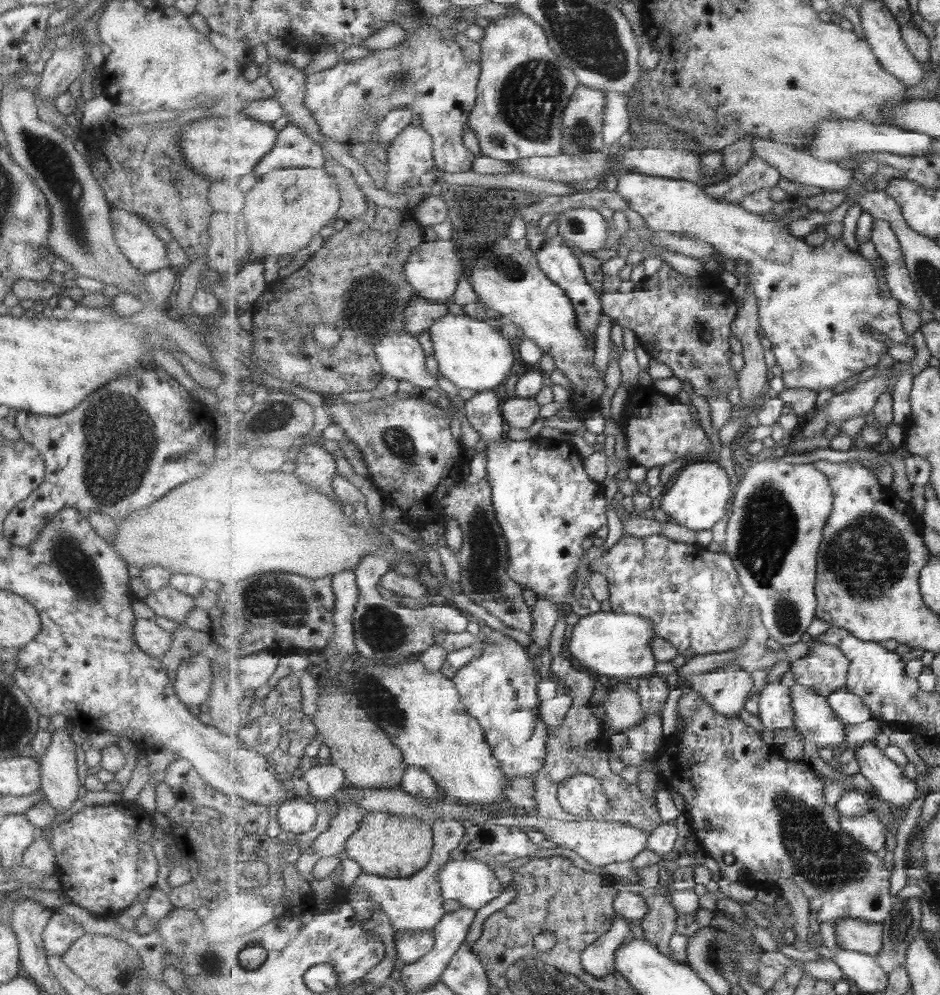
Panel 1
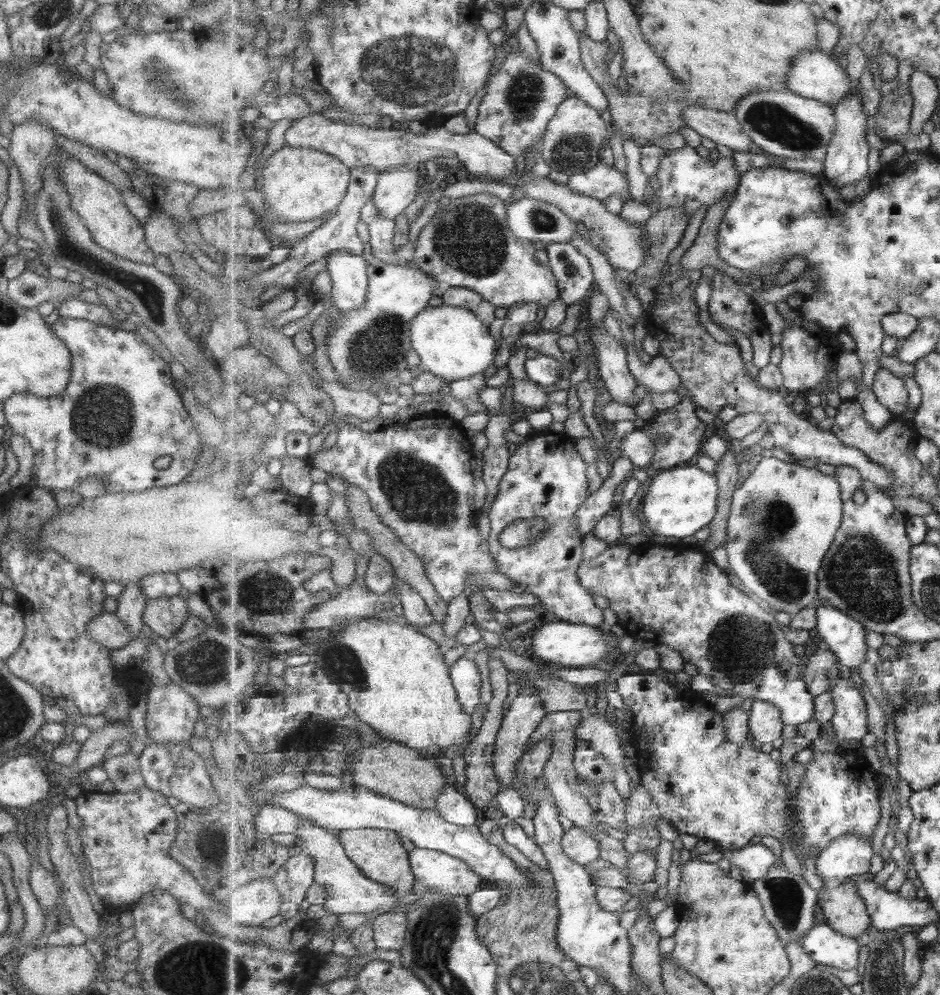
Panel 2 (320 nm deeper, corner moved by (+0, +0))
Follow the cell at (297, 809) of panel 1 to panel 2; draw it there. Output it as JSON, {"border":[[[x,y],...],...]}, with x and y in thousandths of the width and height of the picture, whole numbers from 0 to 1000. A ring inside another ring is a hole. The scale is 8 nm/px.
{"border":[[[290,808],[282,809],[272,822],[272,833],[281,843],[290,838],[315,838],[318,819]]]}

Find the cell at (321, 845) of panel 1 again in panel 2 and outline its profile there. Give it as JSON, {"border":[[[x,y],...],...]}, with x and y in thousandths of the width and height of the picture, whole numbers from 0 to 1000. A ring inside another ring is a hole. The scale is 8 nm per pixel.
{"border":[[[321,856],[312,858],[291,883],[302,907],[320,909],[326,905],[327,895],[336,887],[333,862]]]}

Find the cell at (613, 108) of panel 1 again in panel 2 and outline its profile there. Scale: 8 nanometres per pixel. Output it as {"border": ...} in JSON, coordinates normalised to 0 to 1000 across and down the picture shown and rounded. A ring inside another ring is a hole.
{"border":[[[571,2],[560,10],[557,24],[571,42],[576,52],[578,69],[595,76],[595,79],[599,80],[599,83],[609,91],[610,95],[615,96],[636,112],[644,111],[646,107],[649,107],[649,102],[644,92],[636,83],[633,83],[633,80],[620,65],[617,38],[612,32],[607,20],[605,20],[605,11],[599,8],[591,9],[591,6],[585,6],[580,2]]]}

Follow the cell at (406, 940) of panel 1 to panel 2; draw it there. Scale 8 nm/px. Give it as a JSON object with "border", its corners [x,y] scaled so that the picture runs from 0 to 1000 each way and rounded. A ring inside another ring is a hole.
{"border":[[[431,917],[403,919],[398,925],[398,944],[401,953],[426,956],[431,949],[434,932]]]}

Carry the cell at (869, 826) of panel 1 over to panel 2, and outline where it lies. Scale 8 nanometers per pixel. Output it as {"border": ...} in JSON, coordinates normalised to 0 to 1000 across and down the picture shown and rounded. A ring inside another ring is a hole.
{"border":[[[902,838],[869,858],[868,878],[881,889],[910,886],[911,881],[923,878],[929,860],[928,844]]]}

